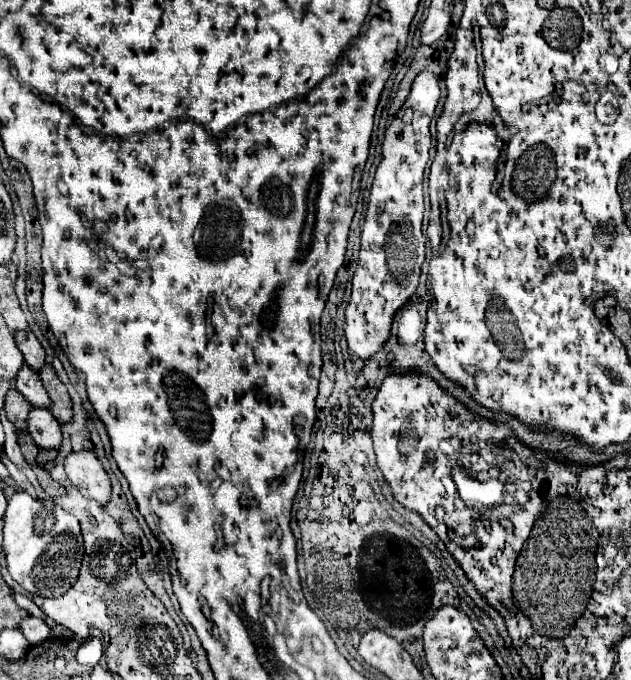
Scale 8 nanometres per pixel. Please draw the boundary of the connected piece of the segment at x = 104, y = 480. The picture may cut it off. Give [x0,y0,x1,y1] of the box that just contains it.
[64,450,110,504]

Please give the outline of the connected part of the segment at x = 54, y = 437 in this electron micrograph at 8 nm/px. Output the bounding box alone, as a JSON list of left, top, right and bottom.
[28,408,62,448]

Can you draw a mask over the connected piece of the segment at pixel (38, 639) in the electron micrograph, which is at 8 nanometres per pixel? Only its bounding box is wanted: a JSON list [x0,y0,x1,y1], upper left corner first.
[20,616,50,646]

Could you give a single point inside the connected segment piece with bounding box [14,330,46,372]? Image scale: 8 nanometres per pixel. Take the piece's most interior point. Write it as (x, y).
(33, 353)

